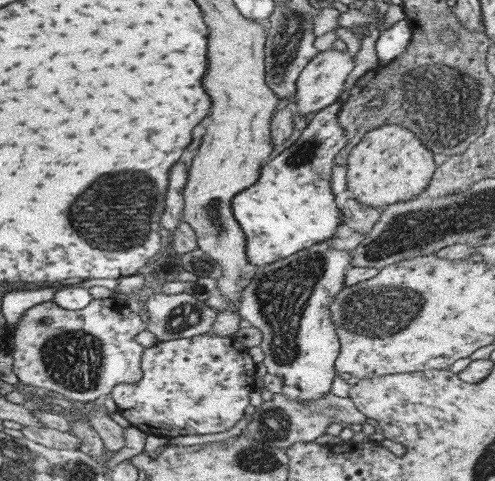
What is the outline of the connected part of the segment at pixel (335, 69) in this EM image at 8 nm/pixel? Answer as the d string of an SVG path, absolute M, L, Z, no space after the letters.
M334 48L318 52L298 74L295 83L294 103L292 104L293 116L311 114L335 103L344 88L344 80L353 68L353 56L346 52L339 52Z

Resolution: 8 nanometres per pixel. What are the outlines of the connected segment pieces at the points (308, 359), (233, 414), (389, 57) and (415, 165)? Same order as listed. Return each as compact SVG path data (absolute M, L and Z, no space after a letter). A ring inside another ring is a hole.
M337 234L332 236L331 239L323 241L321 243L309 246L309 248L304 249L300 253L293 254L285 259L273 262L268 265L263 265L259 267L255 275L247 282L243 282L244 288L241 290L238 314L239 318L249 322L251 327L258 328L261 331L262 339L258 344L263 351L262 363L266 367L266 371L270 375L275 375L281 379L281 395L286 396L289 400L319 400L321 396L329 393L331 382L336 376L337 372L334 369L335 359L339 352L339 341L337 335L335 334L335 329L331 319L329 319L329 311L327 311L327 306L333 302L332 298L339 292L343 290L344 286L344 276L347 270L351 268L351 254L352 252L345 250L334 250L332 248L331 242L337 237Z
M198 334L182 340L166 340L144 348L140 356L142 378L129 384L116 384L109 393L118 413L145 434L166 438L191 436L191 434L215 434L223 432L243 418L249 406L249 393L258 384L255 363L246 349L233 336Z
M401 19L380 33L373 45L376 52L376 64L385 65L397 58L409 45L410 26L406 19Z
M385 124L366 132L348 152L345 167L347 190L359 204L377 210L421 194L435 170L431 152L419 138L399 124Z

